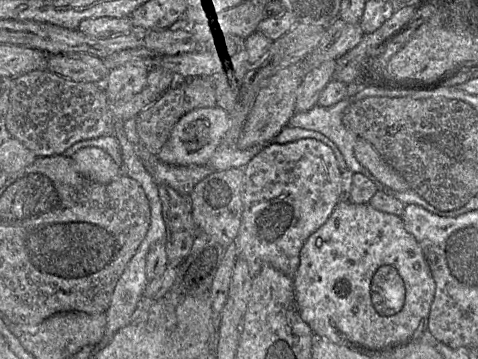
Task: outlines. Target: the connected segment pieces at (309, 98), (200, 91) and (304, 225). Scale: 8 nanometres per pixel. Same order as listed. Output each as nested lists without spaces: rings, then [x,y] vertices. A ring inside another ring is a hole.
[[[328,60],[318,67],[307,71],[302,85],[298,89],[296,112],[304,112],[318,104],[324,88],[335,79],[336,60]]]
[[[198,76],[179,81],[136,116],[140,141],[150,153],[157,155],[168,140],[173,127],[183,115],[196,108],[215,106],[217,106],[217,99],[214,91],[214,78]]]
[[[313,138],[286,144],[273,140],[252,158],[244,168],[243,213],[234,242],[238,258],[247,262],[251,277],[256,277],[264,265],[271,265],[294,278],[300,265],[300,252],[306,240],[325,224],[340,201],[341,174],[333,150]]]

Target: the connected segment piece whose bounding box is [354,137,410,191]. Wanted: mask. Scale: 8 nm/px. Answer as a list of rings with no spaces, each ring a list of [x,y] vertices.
[[[358,137],[354,146],[354,153],[359,163],[385,186],[396,191],[410,189],[403,177],[381,157],[367,140]]]

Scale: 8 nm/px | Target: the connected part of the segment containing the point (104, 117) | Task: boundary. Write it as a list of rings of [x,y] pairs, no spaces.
[[[33,70],[13,78],[4,120],[11,137],[31,150],[37,158],[63,155],[68,148],[80,141],[114,135],[114,118],[103,84],[73,81],[49,70]]]

